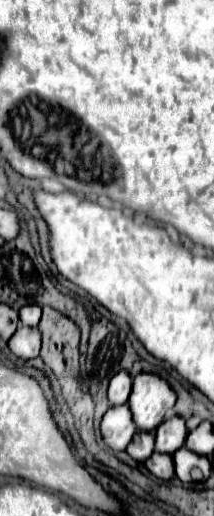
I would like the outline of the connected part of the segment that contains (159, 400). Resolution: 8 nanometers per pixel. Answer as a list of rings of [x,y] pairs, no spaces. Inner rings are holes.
[[[141,373],[133,379],[129,409],[137,429],[153,433],[175,405],[175,391],[157,375]]]

